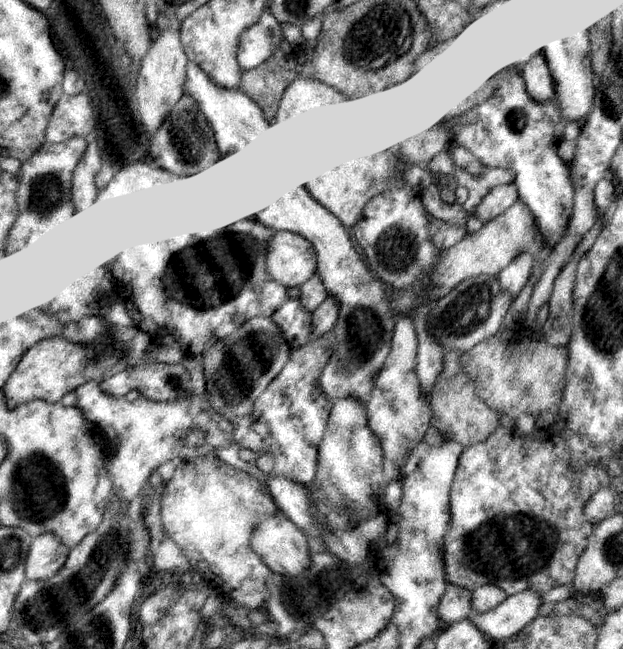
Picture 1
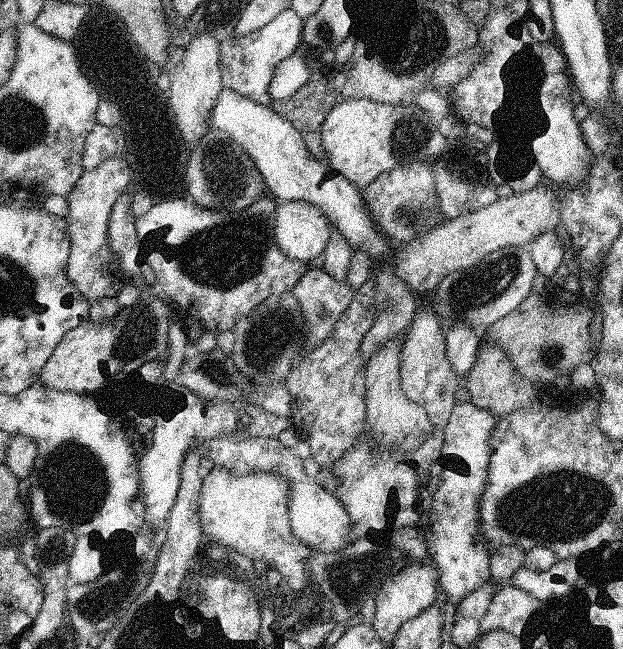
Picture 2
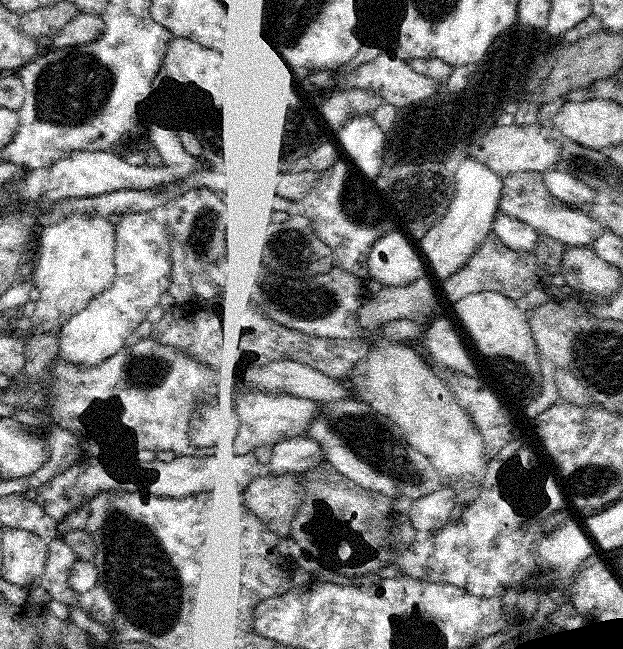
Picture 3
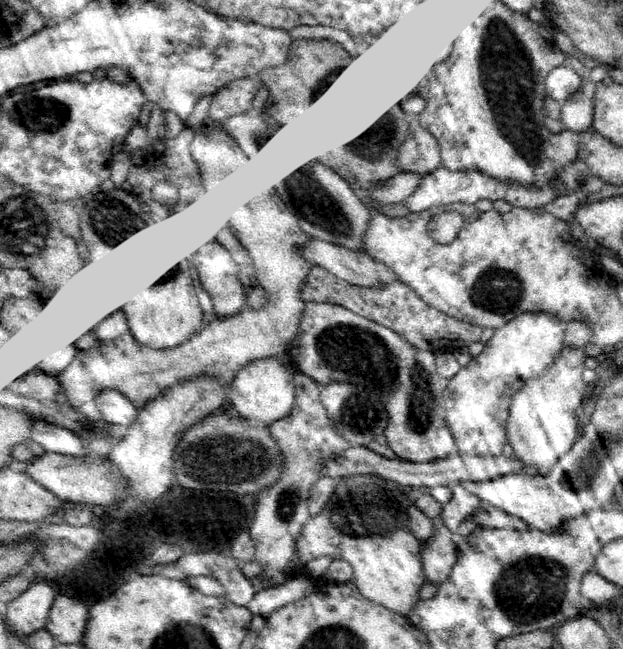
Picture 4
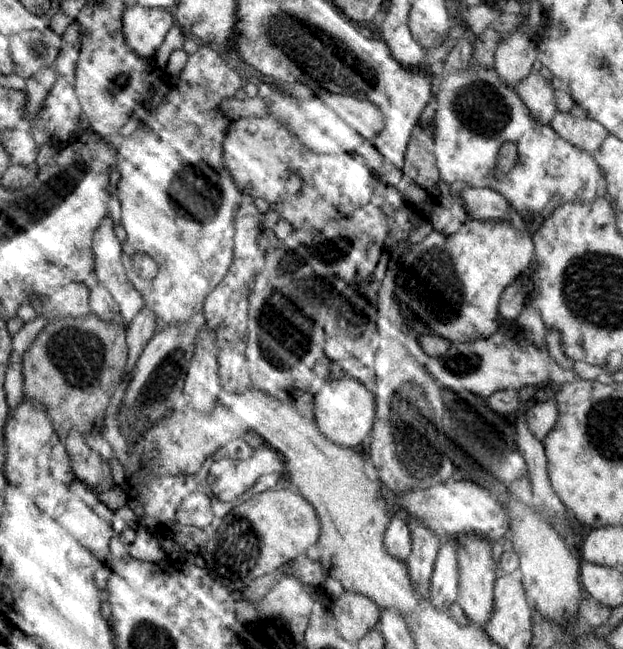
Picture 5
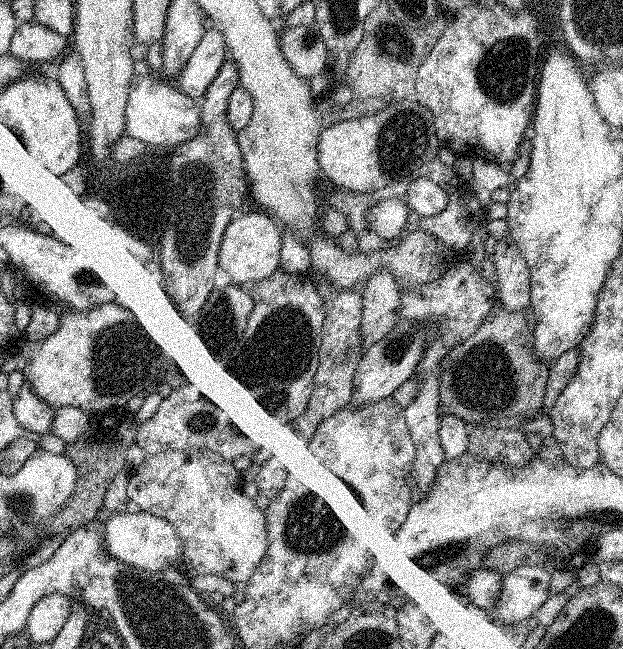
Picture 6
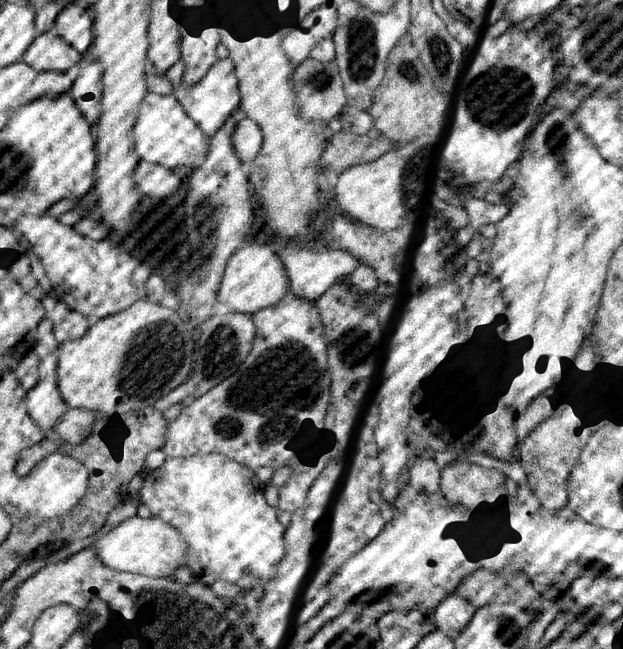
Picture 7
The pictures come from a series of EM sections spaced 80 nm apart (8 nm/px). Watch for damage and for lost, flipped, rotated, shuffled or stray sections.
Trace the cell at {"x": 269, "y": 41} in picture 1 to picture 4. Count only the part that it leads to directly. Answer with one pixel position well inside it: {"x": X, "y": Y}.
{"x": 115, "y": 408}

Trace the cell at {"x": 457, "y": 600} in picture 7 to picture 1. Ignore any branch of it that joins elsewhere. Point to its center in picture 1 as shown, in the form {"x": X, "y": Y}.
{"x": 517, "y": 613}

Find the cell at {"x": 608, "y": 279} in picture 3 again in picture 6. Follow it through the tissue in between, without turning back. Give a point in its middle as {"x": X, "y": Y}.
{"x": 304, "y": 48}

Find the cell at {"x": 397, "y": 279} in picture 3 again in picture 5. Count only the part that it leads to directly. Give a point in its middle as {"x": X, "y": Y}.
{"x": 344, "y": 410}

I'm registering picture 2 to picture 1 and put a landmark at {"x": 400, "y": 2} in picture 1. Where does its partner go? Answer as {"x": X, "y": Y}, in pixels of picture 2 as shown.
{"x": 429, "y": 11}

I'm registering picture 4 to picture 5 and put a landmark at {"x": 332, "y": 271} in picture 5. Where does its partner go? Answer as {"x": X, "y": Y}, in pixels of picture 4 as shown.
{"x": 399, "y": 408}

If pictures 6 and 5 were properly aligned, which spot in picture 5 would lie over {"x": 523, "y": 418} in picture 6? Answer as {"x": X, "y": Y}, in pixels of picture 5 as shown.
{"x": 39, "y": 324}

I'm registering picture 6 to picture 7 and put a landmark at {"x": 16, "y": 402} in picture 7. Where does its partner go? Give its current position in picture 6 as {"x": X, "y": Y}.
{"x": 0, "y": 405}

